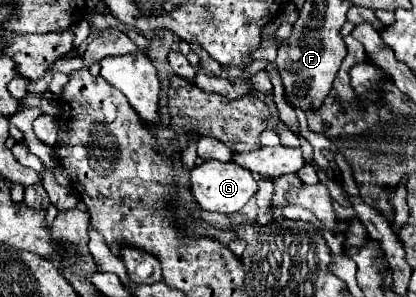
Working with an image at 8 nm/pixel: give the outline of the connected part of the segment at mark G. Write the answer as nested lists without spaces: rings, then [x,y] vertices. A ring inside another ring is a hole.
[[[208,160],[202,166],[196,166],[190,174],[190,192],[194,196],[194,202],[200,210],[206,212],[220,212],[220,214],[234,214],[242,210],[242,206],[256,194],[258,184],[250,170],[244,170],[242,166],[236,166],[234,162],[218,162]]]

